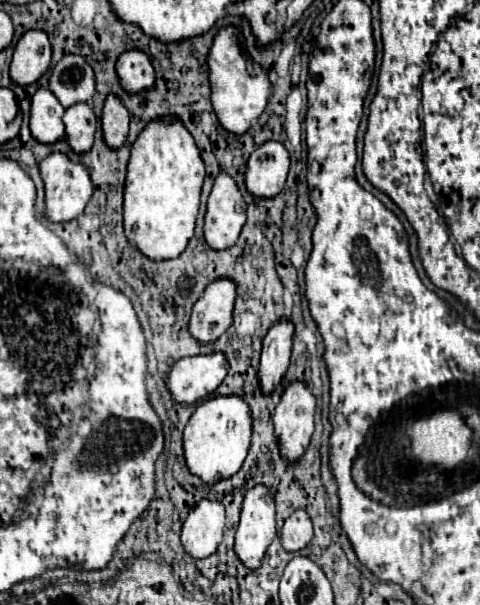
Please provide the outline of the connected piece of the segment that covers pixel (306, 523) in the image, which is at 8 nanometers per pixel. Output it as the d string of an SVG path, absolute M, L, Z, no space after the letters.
M295 510L281 528L281 544L287 552L303 550L313 538L313 522L305 510Z

